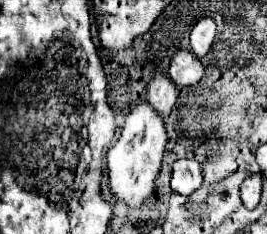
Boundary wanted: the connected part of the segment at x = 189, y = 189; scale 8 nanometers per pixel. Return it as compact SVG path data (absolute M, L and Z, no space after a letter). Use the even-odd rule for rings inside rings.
M176 160L174 162L174 172L172 172L172 190L182 196L190 196L196 192L202 184L202 168L196 160Z

